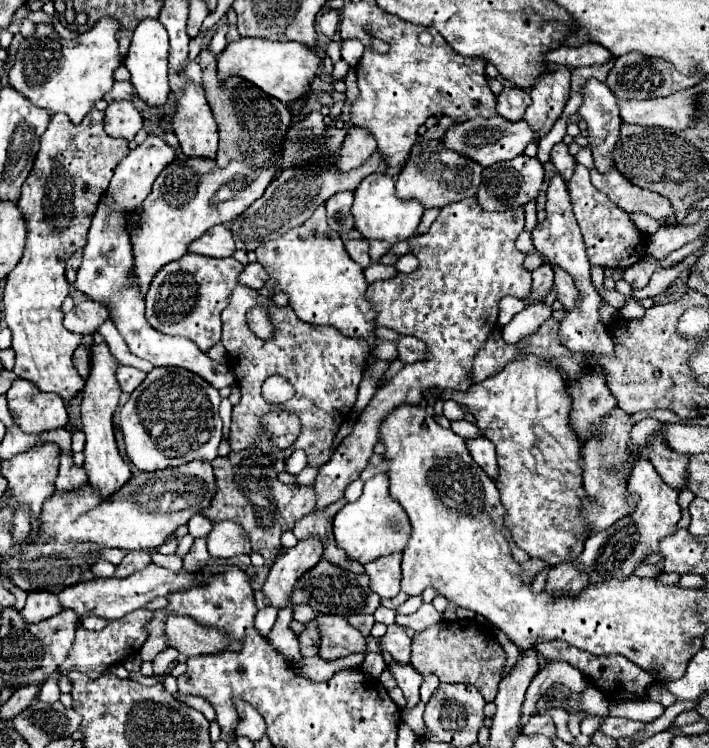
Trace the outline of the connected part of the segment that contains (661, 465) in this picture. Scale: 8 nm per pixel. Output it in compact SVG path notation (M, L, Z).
M652 440L650 446L650 462L654 464L660 478L670 484L676 490L682 490L688 486L688 456L680 456L678 452L672 452L668 446L664 446L662 440Z

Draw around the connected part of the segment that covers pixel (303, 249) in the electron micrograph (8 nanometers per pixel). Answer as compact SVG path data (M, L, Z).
M324 206L316 208L316 212L304 224L256 248L256 256L270 276L266 288L272 288L274 292L286 292L290 296L290 306L302 322L314 326L334 326L344 336L366 340L370 352L364 370L378 362L372 352L378 340L374 332L378 328L376 310L366 298L368 282L364 278L364 270L348 256L340 234L328 228Z

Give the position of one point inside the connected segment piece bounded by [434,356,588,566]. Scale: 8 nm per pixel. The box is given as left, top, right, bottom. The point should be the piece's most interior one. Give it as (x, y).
(525, 410)

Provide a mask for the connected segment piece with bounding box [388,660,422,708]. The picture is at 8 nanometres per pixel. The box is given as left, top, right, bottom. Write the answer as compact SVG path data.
M392 660L392 662L388 664L388 670L396 676L398 686L402 688L402 692L404 692L404 696L406 696L406 700L408 700L406 706L408 706L408 708L416 706L416 704L420 702L418 690L420 690L420 684L422 684L422 676L420 676L410 664L400 664L400 662L396 662L396 660Z

